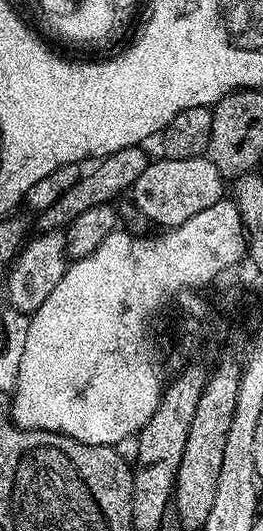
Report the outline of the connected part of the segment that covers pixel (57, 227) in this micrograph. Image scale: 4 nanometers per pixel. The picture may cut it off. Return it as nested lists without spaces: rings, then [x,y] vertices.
[[[132,145],[123,147],[119,151],[109,154],[108,157],[102,157],[96,162],[93,170],[82,172],[80,179],[72,185],[68,191],[61,196],[56,203],[51,203],[51,207],[40,210],[35,217],[35,225],[41,231],[64,231],[83,211],[91,211],[91,207],[99,207],[116,202],[116,197],[121,192],[132,190],[135,179],[147,171],[151,160],[150,154],[144,153],[141,145]]]

